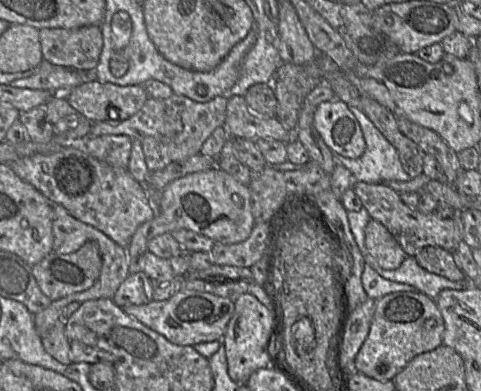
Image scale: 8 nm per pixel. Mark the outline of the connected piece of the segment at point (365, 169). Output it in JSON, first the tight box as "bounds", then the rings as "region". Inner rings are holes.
{"bounds":[333,109,411,183],"region":[[[350,109],[360,123],[366,148],[359,158],[354,159],[333,153],[336,162],[350,170],[356,181],[386,183],[409,180],[411,177],[404,171],[396,148],[361,109]]]}

